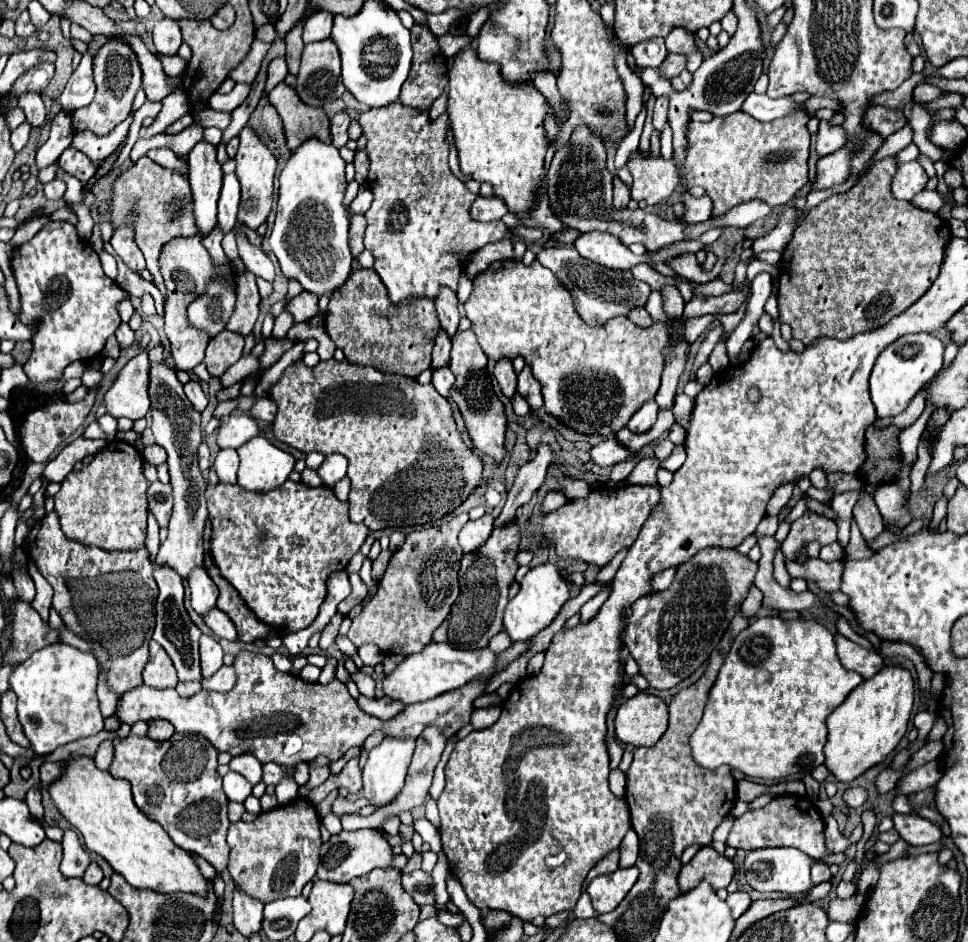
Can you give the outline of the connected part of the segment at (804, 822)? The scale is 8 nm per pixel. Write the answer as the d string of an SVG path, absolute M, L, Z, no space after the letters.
M779 795L763 809L747 811L745 815L737 817L725 845L735 849L745 849L745 851L759 849L759 847L795 847L813 859L825 859L825 863L841 863L845 857L843 853L827 855L823 829L825 829L823 817L809 797Z

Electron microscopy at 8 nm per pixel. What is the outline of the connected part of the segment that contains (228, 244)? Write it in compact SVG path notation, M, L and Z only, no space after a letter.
M234 232L228 233L224 236L222 240L222 247L230 261L239 257L236 235Z

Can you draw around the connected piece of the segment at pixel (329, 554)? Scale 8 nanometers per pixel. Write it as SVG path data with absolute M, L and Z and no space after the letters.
M285 481L279 489L269 493L253 493L239 485L219 483L207 487L207 507L213 525L211 555L221 575L239 591L241 599L259 621L279 627L285 633L305 629L313 623L327 593L327 577L347 567L369 533L363 523L353 523L349 519L349 505L339 501L329 487L307 487L305 483L293 481Z

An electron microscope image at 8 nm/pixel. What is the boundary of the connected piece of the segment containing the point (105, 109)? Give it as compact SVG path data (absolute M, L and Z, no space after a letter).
M111 37L93 57L93 77L97 85L97 95L91 105L81 107L71 113L73 131L93 131L95 135L111 133L131 111L137 89L141 87L141 67L131 45L123 37Z

